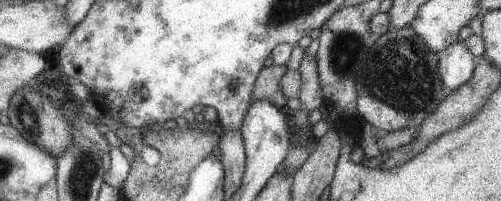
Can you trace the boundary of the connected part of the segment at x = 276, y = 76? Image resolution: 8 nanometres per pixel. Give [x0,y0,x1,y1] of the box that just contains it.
[249,64,286,110]

